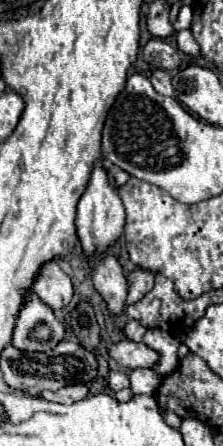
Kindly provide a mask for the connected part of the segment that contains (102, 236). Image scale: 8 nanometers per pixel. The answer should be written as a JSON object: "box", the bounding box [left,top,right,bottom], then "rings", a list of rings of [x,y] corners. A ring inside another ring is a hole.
{"box":[75,159,125,255],"rings":[[[101,159],[93,165],[87,189],[85,189],[85,193],[79,199],[77,221],[75,223],[77,223],[77,233],[79,233],[79,239],[81,239],[85,255],[91,255],[95,251],[105,251],[123,233],[125,209],[123,209],[123,203],[121,203],[115,187],[111,187],[111,183],[107,179],[107,171],[103,169]]]}

